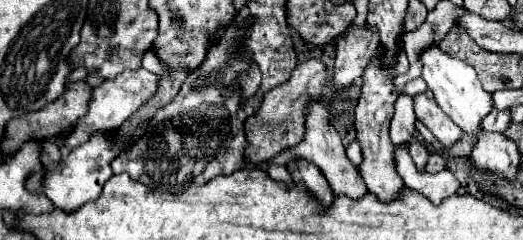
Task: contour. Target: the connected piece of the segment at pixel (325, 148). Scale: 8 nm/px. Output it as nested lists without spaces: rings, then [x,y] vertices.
[[[311,101],[311,103],[305,107],[305,137],[303,137],[303,141],[301,141],[299,145],[285,149],[279,155],[271,159],[271,161],[257,165],[256,168],[266,171],[271,163],[285,166],[295,159],[299,159],[299,157],[301,157],[301,159],[307,159],[307,161],[313,161],[313,163],[323,171],[325,179],[327,179],[329,185],[333,187],[335,197],[337,197],[337,195],[347,195],[347,197],[351,197],[351,199],[359,199],[359,197],[363,197],[363,195],[367,193],[367,187],[365,187],[365,183],[363,183],[363,179],[361,179],[359,169],[357,169],[357,167],[347,159],[347,155],[345,155],[345,147],[343,147],[343,143],[341,143],[341,135],[339,135],[339,133],[335,131],[335,127],[331,125],[331,121],[329,121],[329,111],[327,111],[327,107],[325,107],[323,101]]]

